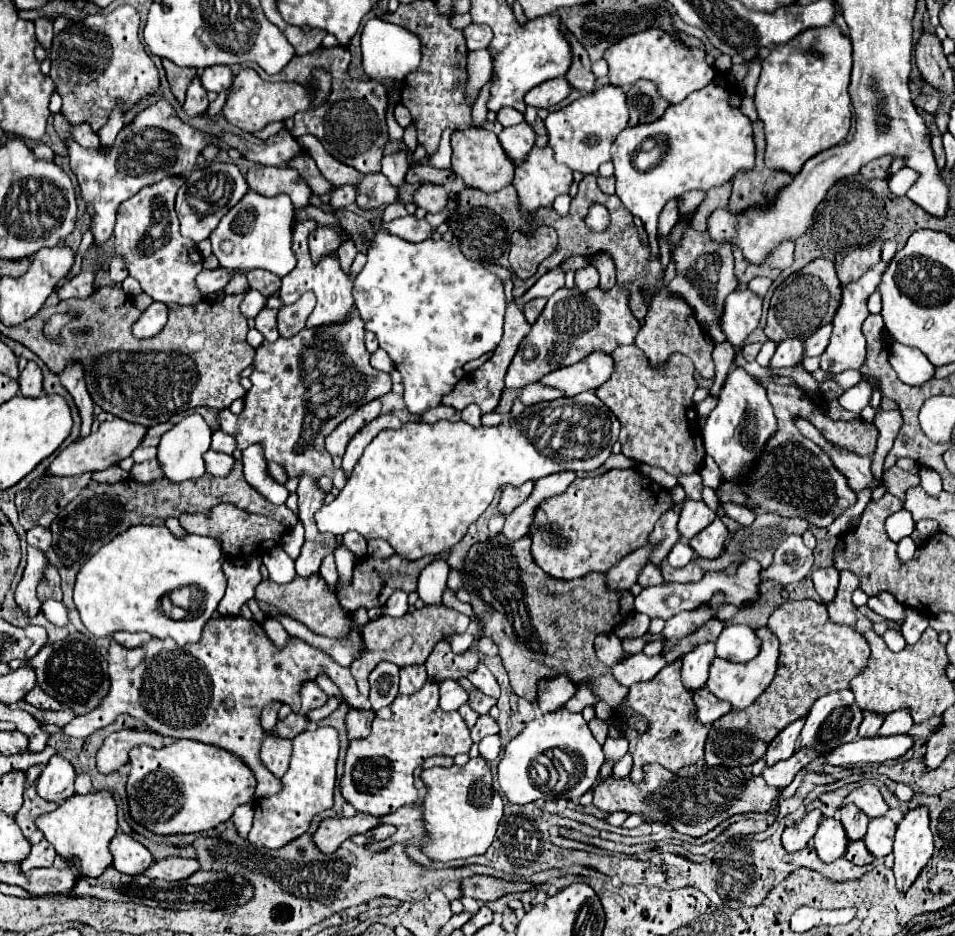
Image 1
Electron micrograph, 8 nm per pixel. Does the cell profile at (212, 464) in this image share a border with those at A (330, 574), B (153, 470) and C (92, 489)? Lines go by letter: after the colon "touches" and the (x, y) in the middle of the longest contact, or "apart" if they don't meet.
A: apart
B: apart
C: touches (221, 476)

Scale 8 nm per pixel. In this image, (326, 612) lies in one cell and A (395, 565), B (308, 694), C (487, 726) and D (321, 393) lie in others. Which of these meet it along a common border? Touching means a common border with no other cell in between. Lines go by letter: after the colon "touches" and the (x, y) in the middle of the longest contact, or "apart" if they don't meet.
A: touches (340, 603)
B: apart
C: apart
D: touches (306, 577)

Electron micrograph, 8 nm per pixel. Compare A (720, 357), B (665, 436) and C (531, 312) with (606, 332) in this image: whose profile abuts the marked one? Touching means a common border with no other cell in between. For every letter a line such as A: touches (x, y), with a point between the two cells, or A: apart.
A: apart
B: touches (620, 345)
C: touches (541, 312)

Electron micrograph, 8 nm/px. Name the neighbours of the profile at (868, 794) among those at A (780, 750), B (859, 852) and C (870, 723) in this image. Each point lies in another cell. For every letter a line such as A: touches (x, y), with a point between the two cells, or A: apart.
A: apart
B: apart
C: apart

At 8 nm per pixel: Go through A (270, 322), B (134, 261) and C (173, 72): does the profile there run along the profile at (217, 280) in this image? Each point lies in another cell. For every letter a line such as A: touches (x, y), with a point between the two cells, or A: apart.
A: apart
B: touches (197, 284)
C: apart

